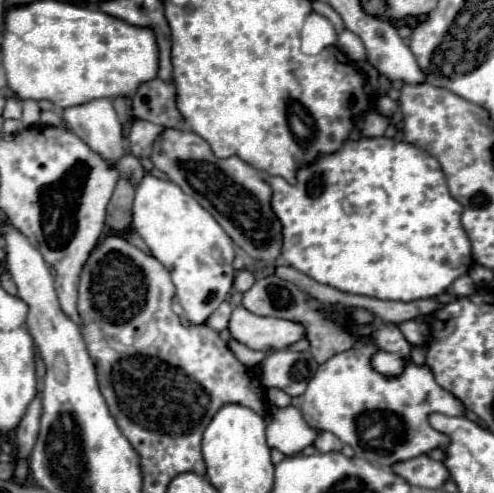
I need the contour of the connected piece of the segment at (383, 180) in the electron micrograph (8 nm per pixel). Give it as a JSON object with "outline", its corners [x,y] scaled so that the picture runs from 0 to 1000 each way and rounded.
{"outline":[[[729,278],[725,286],[700,282],[696,294],[676,306],[676,310],[652,310],[628,331],[623,339],[603,343],[599,351],[599,371],[587,375],[567,359],[538,359],[538,371],[551,379],[551,428],[559,444],[571,456],[571,509],[567,521],[579,529],[587,542],[619,554],[644,574],[668,578],[676,586],[700,590],[700,594],[721,594],[721,598],[741,598],[757,606],[789,606],[789,611],[842,611],[842,606],[866,606],[899,594],[911,574],[939,558],[951,538],[955,538],[955,517],[951,517],[951,489],[939,465],[927,456],[927,440],[935,432],[935,416],[911,396],[903,359],[895,355],[895,339],[887,323],[870,318],[858,302],[830,294],[822,286],[798,286],[785,278]]]}

